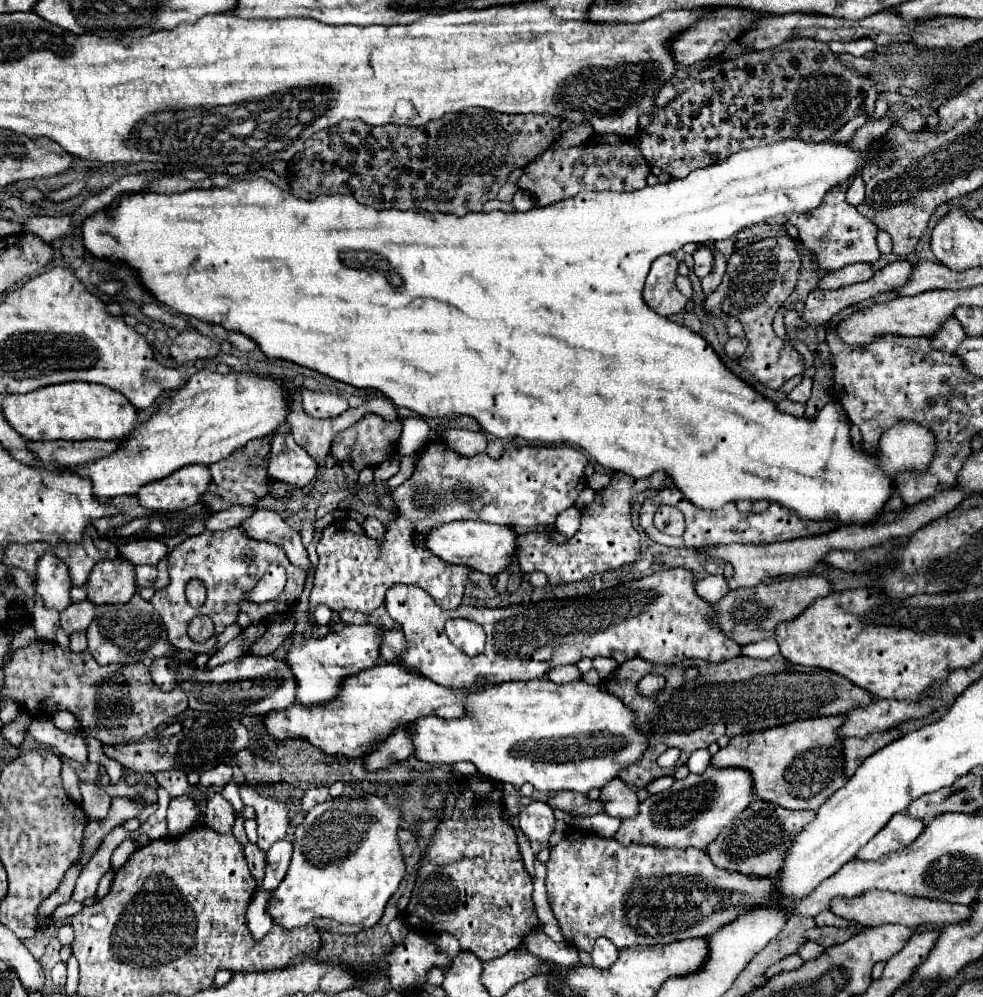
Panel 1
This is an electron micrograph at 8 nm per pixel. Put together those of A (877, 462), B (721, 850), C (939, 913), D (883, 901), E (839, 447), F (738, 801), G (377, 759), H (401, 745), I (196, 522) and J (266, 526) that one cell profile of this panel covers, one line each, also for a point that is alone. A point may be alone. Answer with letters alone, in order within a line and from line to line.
A E
B
C D
F
G H
I
J

